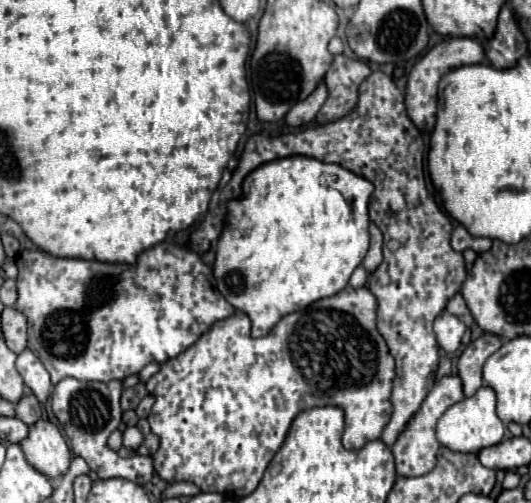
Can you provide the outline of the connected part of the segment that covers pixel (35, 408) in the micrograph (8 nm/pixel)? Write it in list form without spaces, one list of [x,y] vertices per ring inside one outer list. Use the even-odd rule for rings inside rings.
[[[26,395],[18,405],[16,405],[16,417],[20,421],[24,421],[26,425],[36,423],[42,417],[42,405],[38,403],[38,399],[34,395]]]

